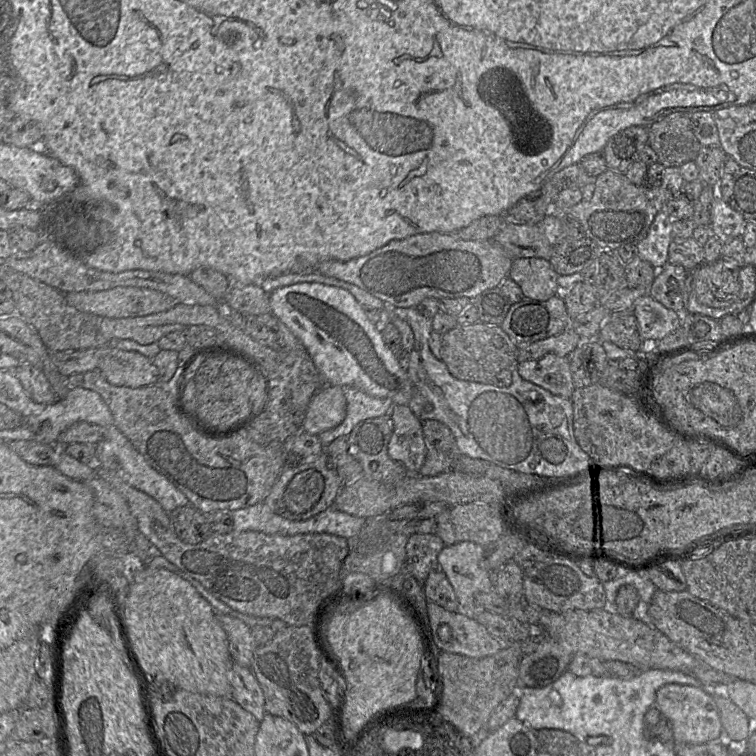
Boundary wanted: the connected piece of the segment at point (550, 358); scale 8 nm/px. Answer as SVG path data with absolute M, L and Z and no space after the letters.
M546 354L539 359L519 362L519 375L553 395L571 399L575 390L570 372L569 357Z

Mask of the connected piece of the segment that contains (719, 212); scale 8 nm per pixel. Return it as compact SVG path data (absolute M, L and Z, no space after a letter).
M719 195L712 202L711 235L715 235L722 243L741 237L746 220L732 209Z

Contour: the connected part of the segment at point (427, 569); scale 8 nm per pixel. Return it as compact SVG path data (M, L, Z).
M416 533L409 536L405 547L408 573L423 586L430 572L440 569L437 557L444 546L437 534Z

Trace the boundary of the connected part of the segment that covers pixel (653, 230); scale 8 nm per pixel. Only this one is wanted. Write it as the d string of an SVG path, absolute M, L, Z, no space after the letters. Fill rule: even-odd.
M661 210L649 227L646 236L637 244L637 255L656 270L668 263L668 249L672 241L672 220Z

